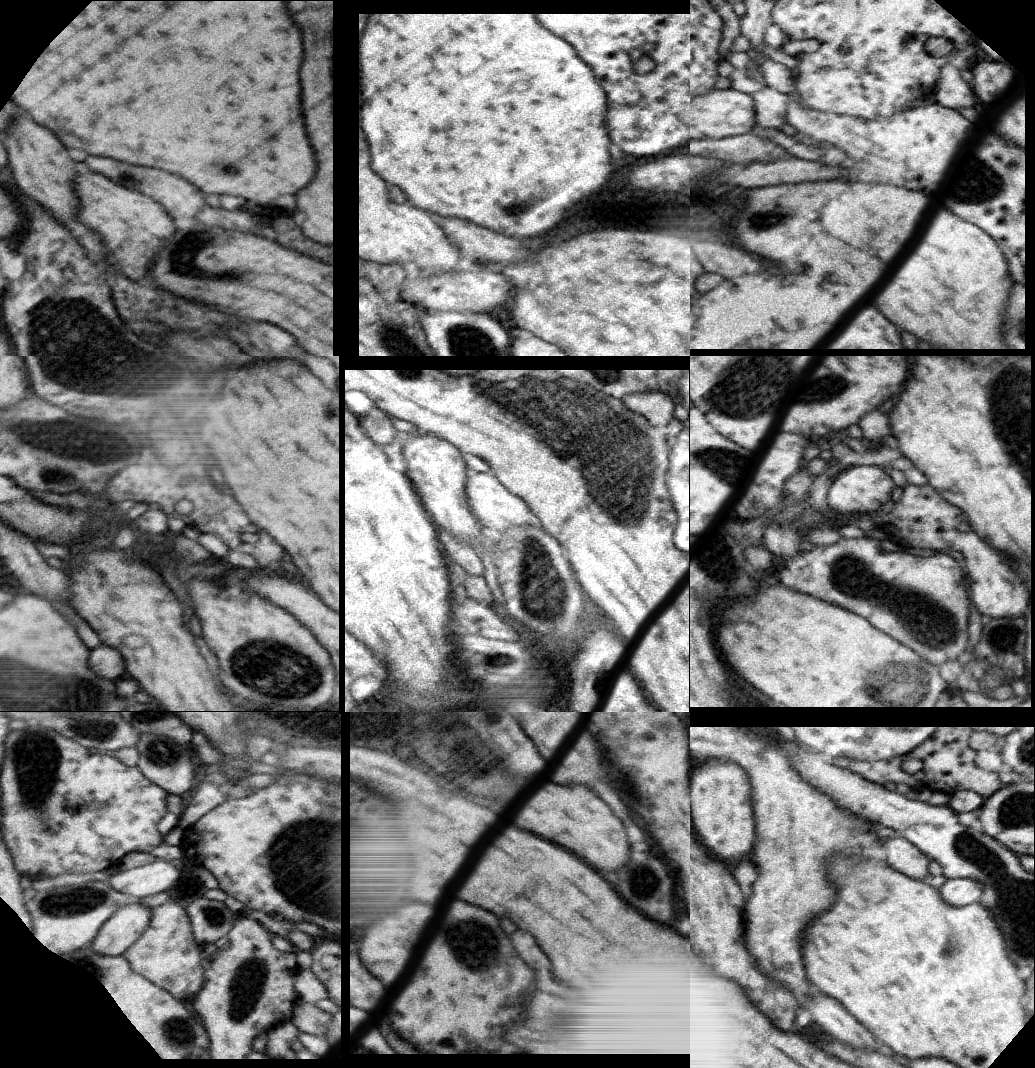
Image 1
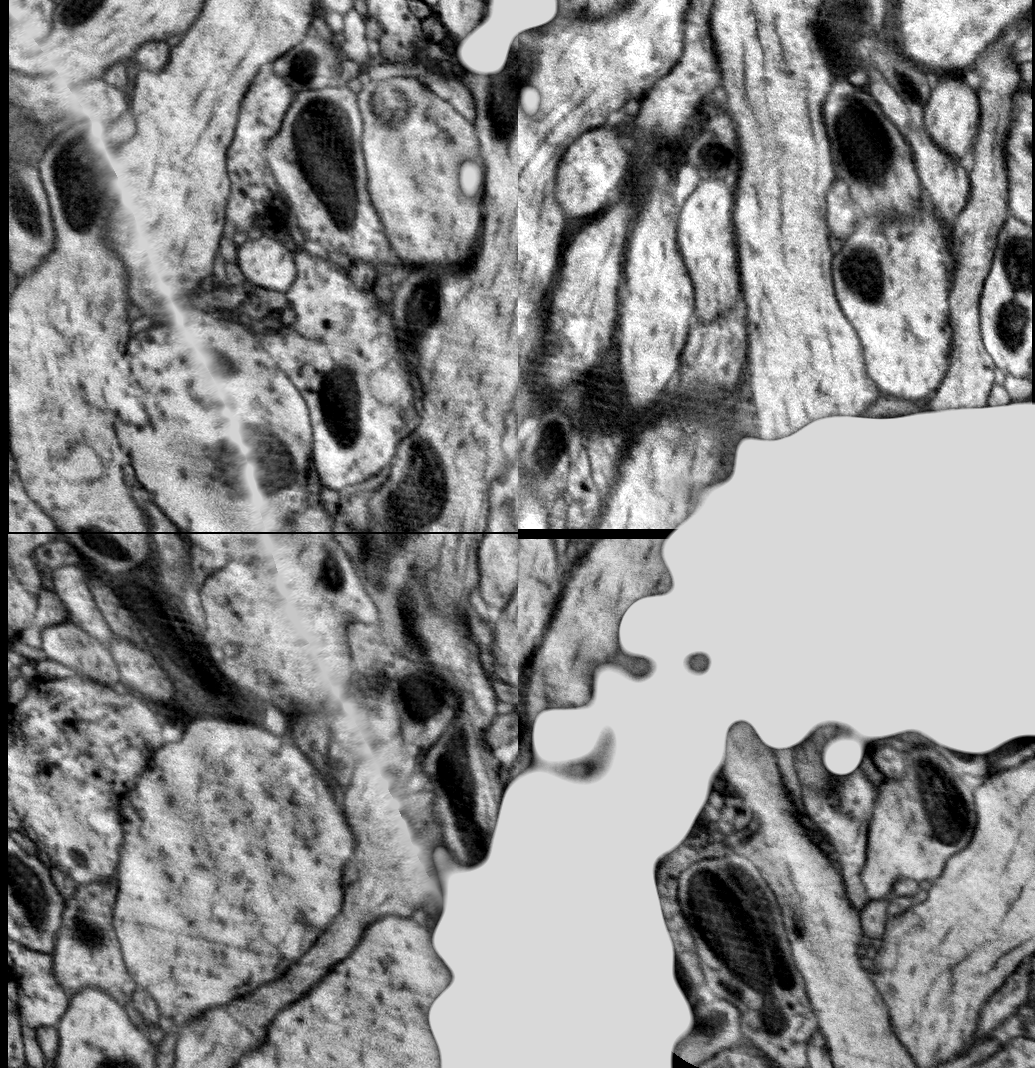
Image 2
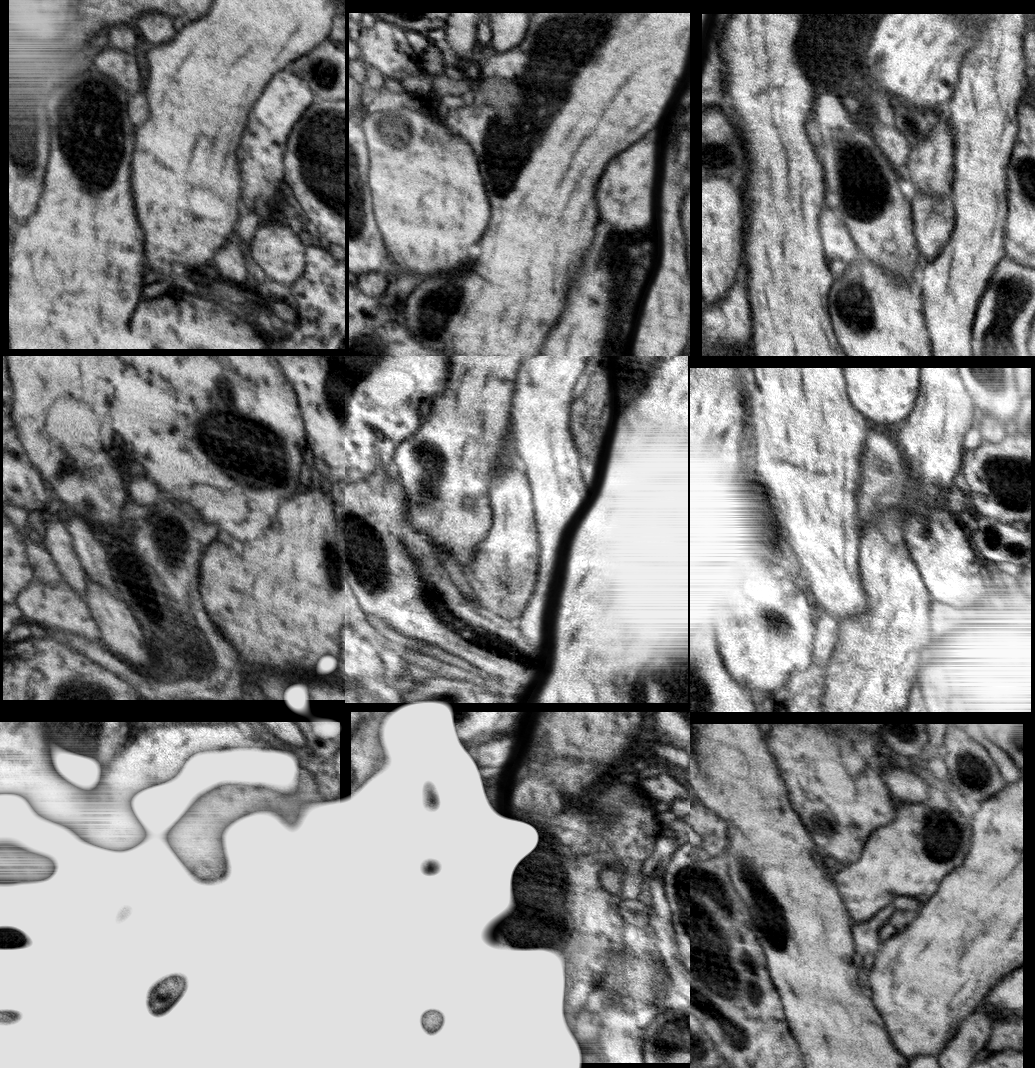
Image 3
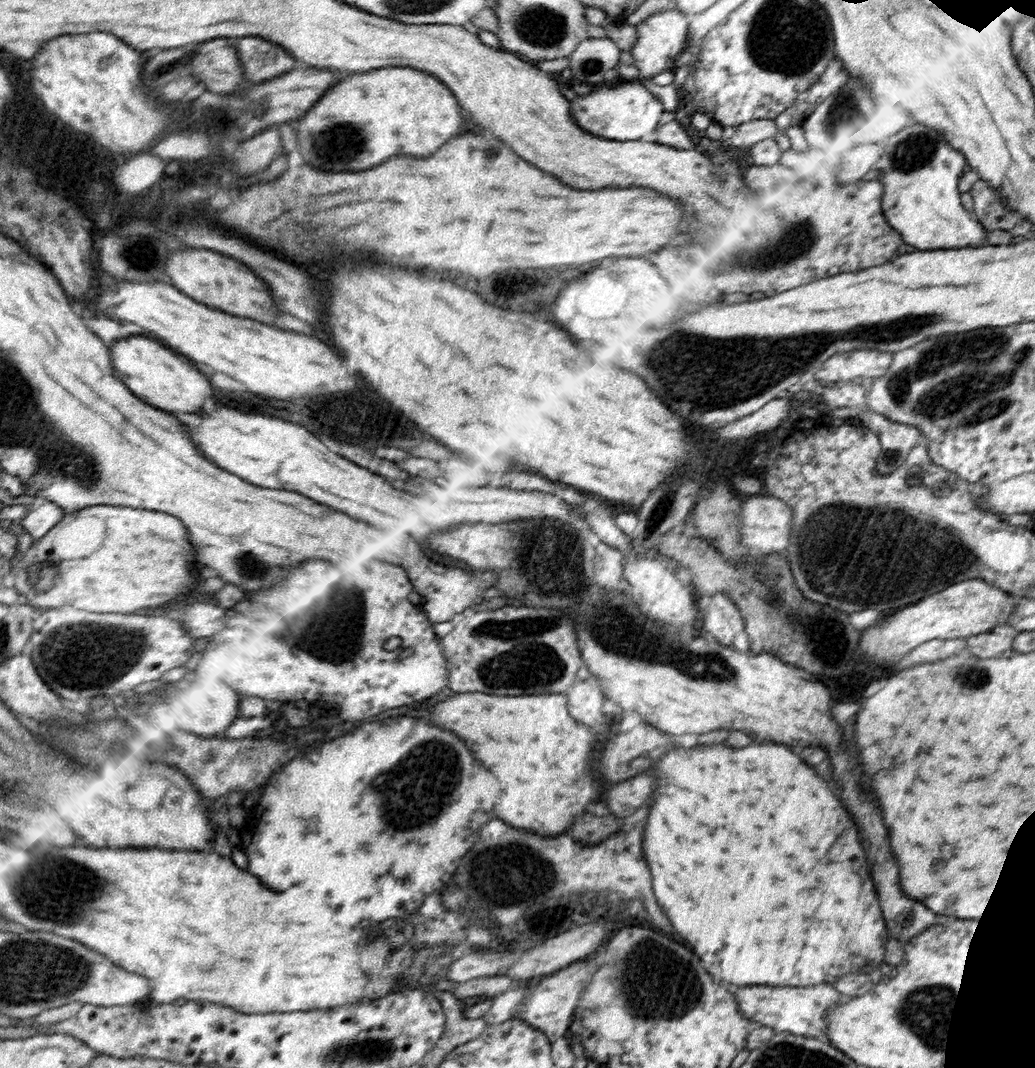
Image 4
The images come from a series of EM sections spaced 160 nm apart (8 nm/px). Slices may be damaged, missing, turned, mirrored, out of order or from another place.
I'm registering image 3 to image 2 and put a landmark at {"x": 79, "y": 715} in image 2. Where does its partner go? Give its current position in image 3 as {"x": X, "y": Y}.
{"x": 62, "y": 690}

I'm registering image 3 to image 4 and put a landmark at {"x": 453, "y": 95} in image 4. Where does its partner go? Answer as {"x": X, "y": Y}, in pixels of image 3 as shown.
{"x": 904, "y": 422}

